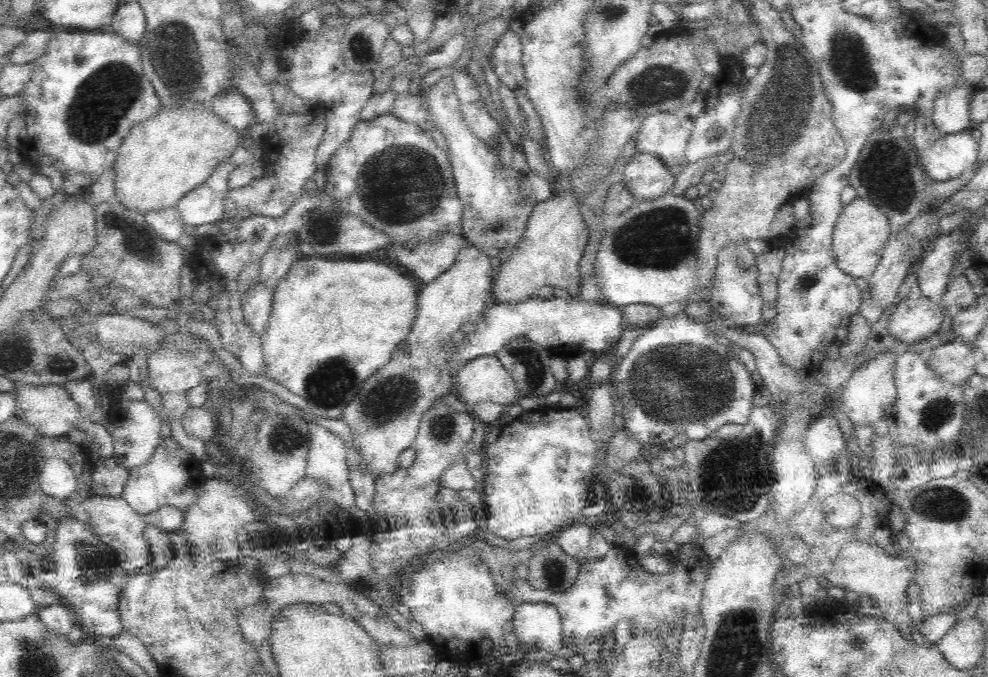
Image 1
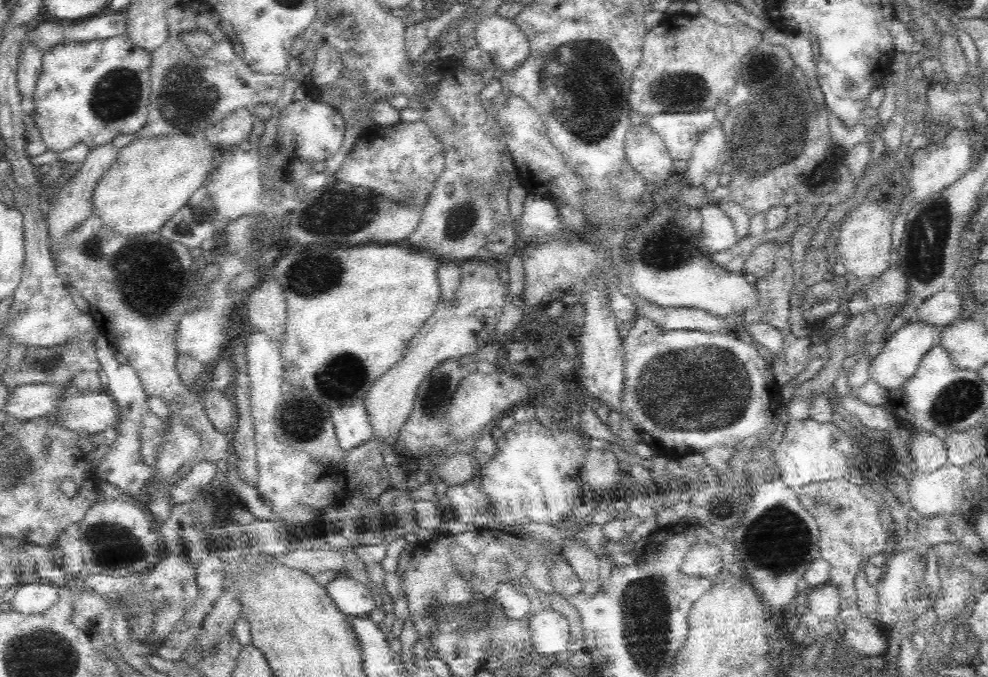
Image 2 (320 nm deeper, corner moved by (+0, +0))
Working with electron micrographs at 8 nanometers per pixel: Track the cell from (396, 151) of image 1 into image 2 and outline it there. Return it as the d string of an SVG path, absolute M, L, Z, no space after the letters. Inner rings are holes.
M424 120L398 121L392 126L361 128L352 150L333 179L355 187L368 188L378 196L403 206L426 206L439 175L444 170L445 146Z

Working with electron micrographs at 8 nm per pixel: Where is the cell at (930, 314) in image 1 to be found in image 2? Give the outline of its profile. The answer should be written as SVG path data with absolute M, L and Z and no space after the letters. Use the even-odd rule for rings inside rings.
M951 286L936 292L918 304L920 321L939 328L951 325L962 315L964 315L962 300L956 289Z

